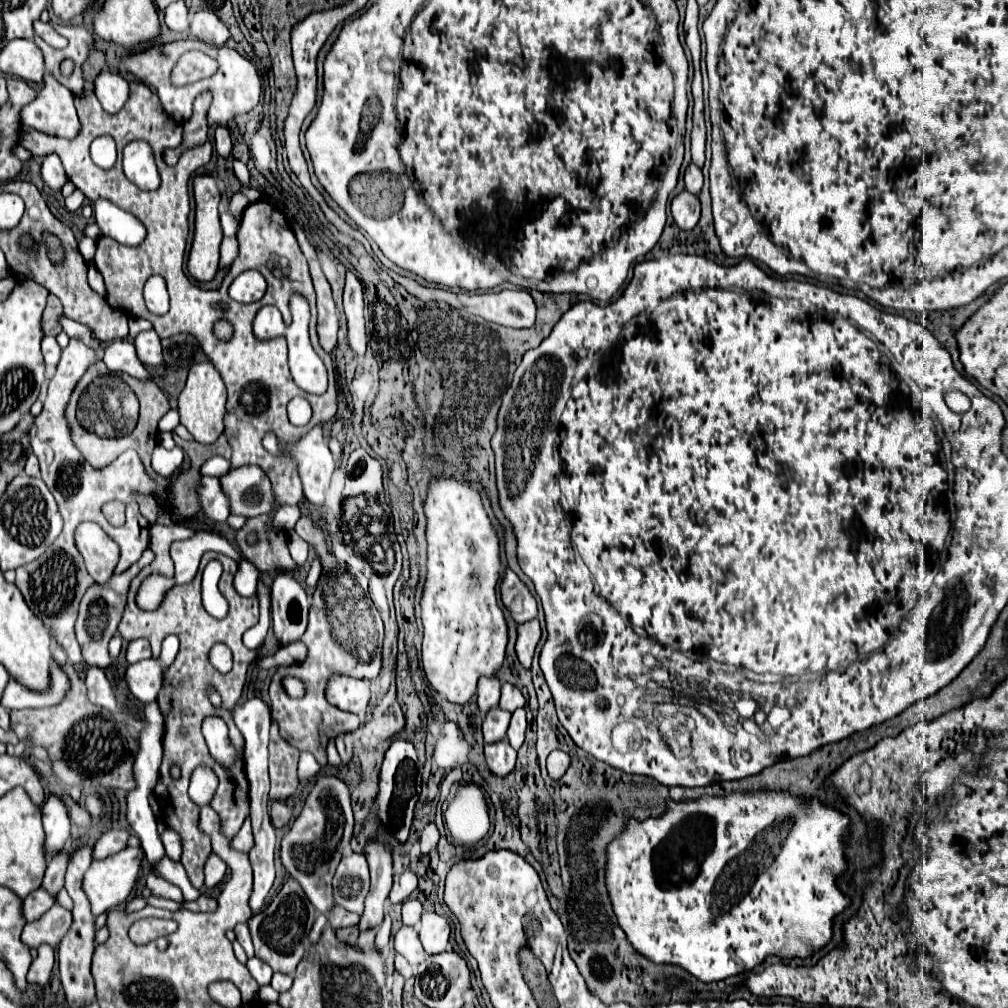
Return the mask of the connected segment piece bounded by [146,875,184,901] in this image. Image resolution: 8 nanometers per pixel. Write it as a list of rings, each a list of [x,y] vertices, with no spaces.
[[[148,875],[146,877],[146,885],[152,891],[152,895],[156,897],[166,897],[166,899],[174,899],[174,901],[184,901],[182,893],[176,885],[172,885],[170,881],[158,877],[158,875]]]

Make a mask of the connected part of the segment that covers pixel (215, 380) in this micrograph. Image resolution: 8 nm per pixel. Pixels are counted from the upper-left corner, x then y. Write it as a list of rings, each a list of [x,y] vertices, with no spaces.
[[[200,361],[194,363],[188,371],[188,381],[178,397],[178,413],[180,413],[180,423],[192,433],[192,437],[198,443],[210,445],[214,443],[224,429],[224,411],[226,411],[226,387],[220,377],[220,373],[212,367],[210,361]]]

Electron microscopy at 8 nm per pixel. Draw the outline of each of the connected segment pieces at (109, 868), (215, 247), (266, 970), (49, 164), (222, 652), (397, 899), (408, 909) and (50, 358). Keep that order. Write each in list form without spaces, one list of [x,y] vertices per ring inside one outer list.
[[[126,847],[126,849],[118,851],[116,855],[110,855],[100,861],[92,861],[90,869],[84,873],[82,889],[90,901],[94,917],[98,917],[100,913],[104,913],[112,907],[122,905],[128,899],[128,895],[132,893],[134,881],[138,879],[138,869],[142,865],[142,857],[144,857],[144,851],[140,847]]]
[[[194,175],[194,201],[196,201],[196,221],[194,221],[194,241],[188,255],[188,273],[196,281],[206,283],[206,281],[212,281],[218,271],[220,241],[222,241],[222,229],[220,229],[220,219],[218,219],[220,191],[212,175]]]
[[[252,957],[252,959],[248,959],[246,967],[248,967],[250,975],[258,981],[258,985],[268,985],[268,983],[270,983],[274,971],[272,971],[264,961],[260,961],[258,957]]]
[[[50,153],[50,155],[44,157],[44,161],[42,161],[42,179],[52,191],[62,189],[62,185],[68,181],[66,173],[64,173],[64,167],[62,167],[62,161],[56,153]]]
[[[216,643],[210,649],[210,663],[220,671],[228,673],[232,669],[232,651],[224,643]]]
[[[404,871],[400,877],[396,877],[396,881],[394,881],[394,887],[392,887],[392,891],[390,891],[390,901],[392,903],[402,903],[402,901],[406,901],[410,895],[412,895],[412,891],[416,889],[416,885],[418,885],[418,879],[416,879],[416,875],[412,873],[412,871]]]
[[[408,899],[402,905],[402,921],[404,921],[404,925],[418,925],[420,915],[422,915],[422,905],[420,905],[418,899]]]
[[[44,337],[44,341],[42,341],[42,353],[44,353],[46,365],[48,365],[50,369],[54,369],[56,363],[58,363],[58,359],[60,359],[62,349],[58,347],[58,343],[56,343],[54,337]]]

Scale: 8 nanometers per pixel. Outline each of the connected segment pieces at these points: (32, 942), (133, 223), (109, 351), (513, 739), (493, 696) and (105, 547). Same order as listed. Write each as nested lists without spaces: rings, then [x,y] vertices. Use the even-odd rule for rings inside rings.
[[[54,905],[40,919],[24,925],[22,943],[26,943],[30,949],[40,947],[42,943],[56,947],[60,939],[66,935],[70,923],[72,923],[72,913],[60,905]]]
[[[100,197],[92,203],[92,209],[102,235],[108,235],[122,245],[140,245],[146,239],[146,227],[140,219],[116,207],[112,201]]]
[[[112,341],[104,349],[104,363],[112,373],[122,371],[136,379],[150,379],[148,369],[144,369],[144,365],[136,359],[136,351],[130,341]]]
[[[524,709],[520,711],[514,711],[512,713],[512,721],[510,721],[510,727],[508,727],[508,741],[514,749],[520,749],[520,745],[524,743],[524,733],[526,733],[526,713]]]
[[[494,677],[494,679],[480,679],[478,683],[478,709],[480,713],[488,713],[492,707],[498,705],[498,699],[500,699],[500,681]]]
[[[82,523],[76,529],[76,545],[86,561],[88,573],[98,583],[106,583],[114,575],[120,559],[120,547],[96,523]]]

